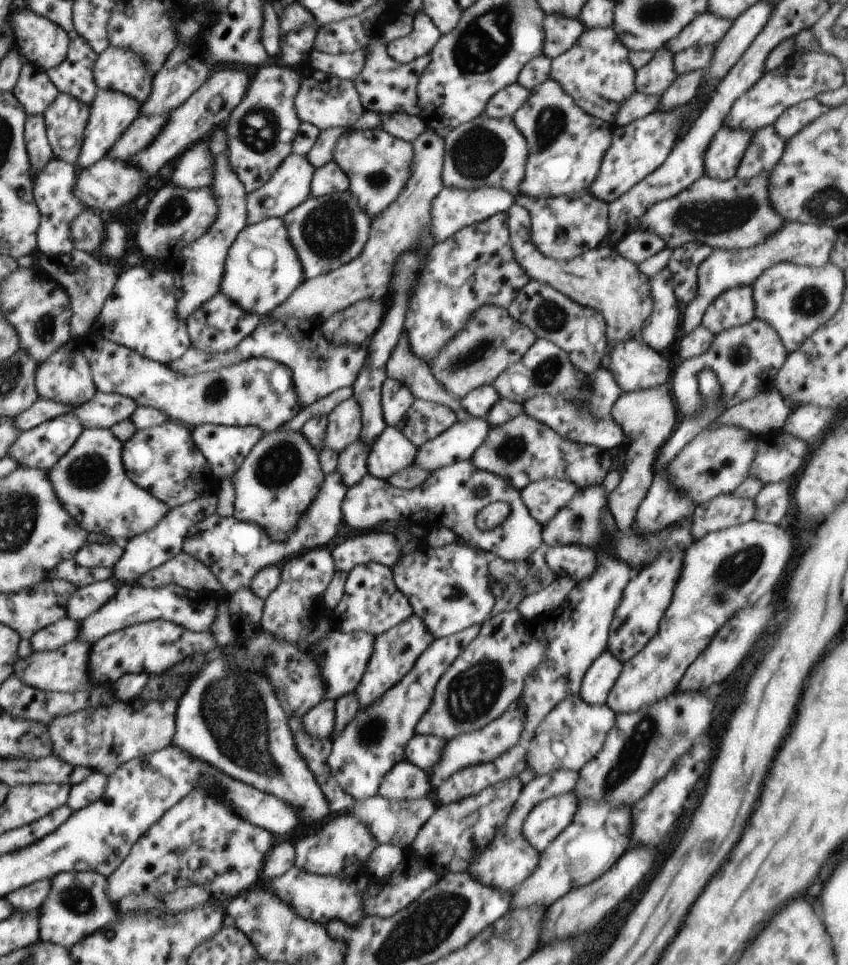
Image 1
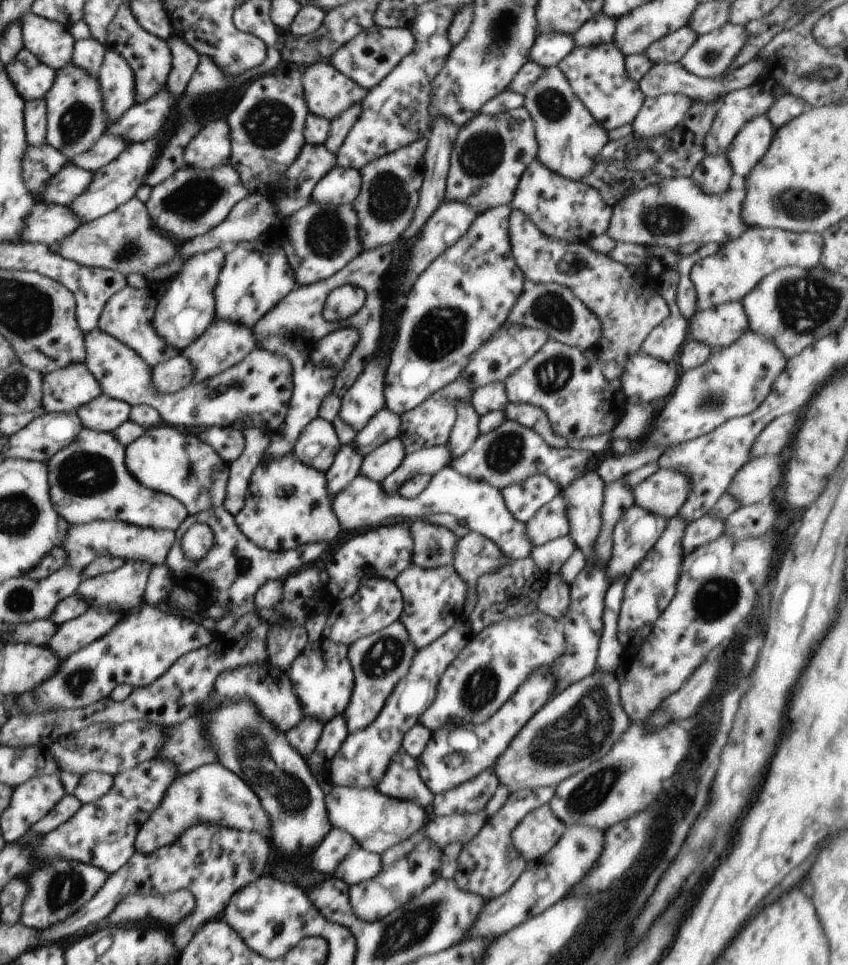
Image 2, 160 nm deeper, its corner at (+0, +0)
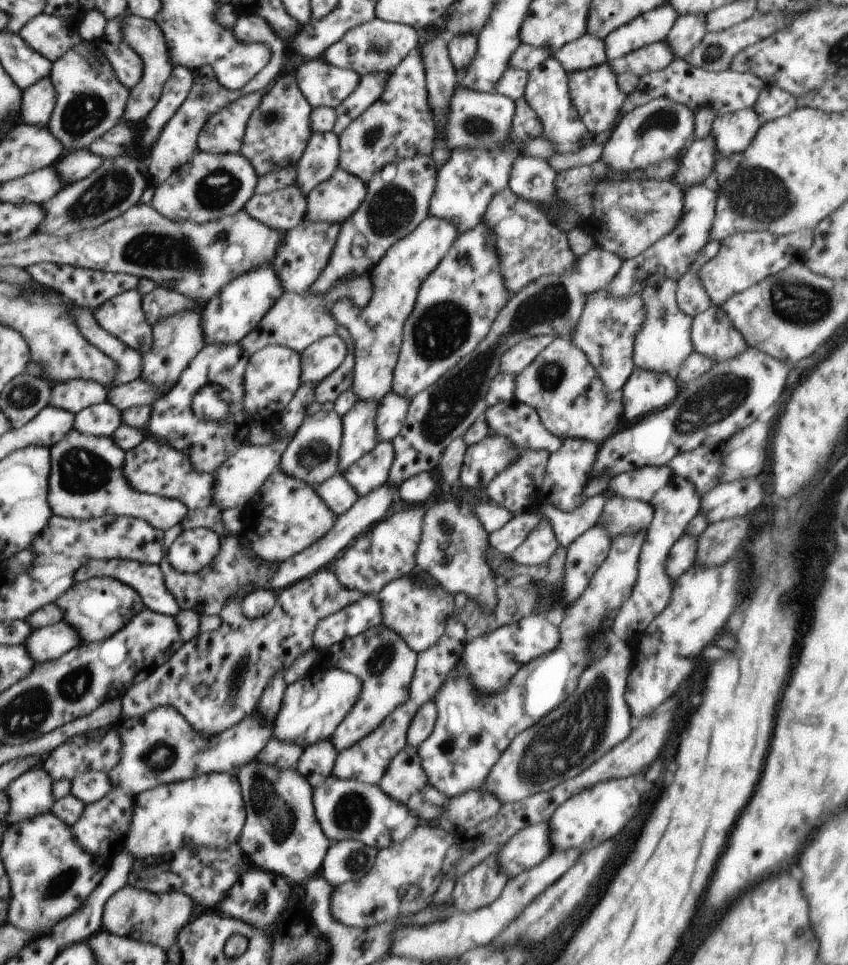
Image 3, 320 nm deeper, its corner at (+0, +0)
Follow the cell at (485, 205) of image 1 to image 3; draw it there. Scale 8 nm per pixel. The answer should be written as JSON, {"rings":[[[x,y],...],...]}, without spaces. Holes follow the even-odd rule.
{"rings":[[[428,215],[414,232],[395,242],[389,251],[379,260],[371,272],[371,283],[373,284],[370,304],[364,308],[358,308],[348,299],[338,301],[328,312],[328,320],[335,322],[339,327],[346,327],[354,341],[355,367],[353,372],[353,387],[357,395],[357,401],[376,401],[378,404],[384,395],[391,390],[393,381],[393,370],[398,362],[401,342],[403,339],[403,328],[406,320],[413,311],[418,291],[423,280],[440,264],[452,244],[458,238],[456,227],[448,221],[439,219],[434,215]]]}

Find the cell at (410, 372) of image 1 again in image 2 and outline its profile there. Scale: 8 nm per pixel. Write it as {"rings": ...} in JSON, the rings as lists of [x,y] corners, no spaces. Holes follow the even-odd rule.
{"rings":[[[460,404],[457,406],[457,413],[455,425],[447,442],[452,461],[470,450],[474,441],[481,434],[478,428],[480,416],[473,406]]]}

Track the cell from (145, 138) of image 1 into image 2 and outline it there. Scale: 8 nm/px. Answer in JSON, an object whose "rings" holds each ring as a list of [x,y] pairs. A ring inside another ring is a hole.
{"rings":[[[105,132],[90,150],[77,154],[72,163],[81,169],[95,173],[112,162],[126,148],[124,140],[122,137]]]}

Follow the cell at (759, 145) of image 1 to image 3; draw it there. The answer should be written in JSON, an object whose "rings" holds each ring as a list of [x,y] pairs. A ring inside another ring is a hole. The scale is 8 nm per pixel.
{"rings":[[[753,107],[715,115],[712,132],[717,150],[727,157],[741,153],[754,140],[761,125]]]}

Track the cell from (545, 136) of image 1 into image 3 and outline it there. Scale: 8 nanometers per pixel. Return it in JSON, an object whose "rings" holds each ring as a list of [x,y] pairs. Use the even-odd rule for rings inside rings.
{"rings":[[[552,54],[542,64],[529,71],[523,94],[523,97],[543,122],[541,136],[546,135],[551,138],[558,154],[575,153],[586,148],[583,146],[583,140],[588,130],[586,125],[580,120],[577,110],[572,104],[568,83],[569,74],[564,70],[564,67],[558,62],[554,54]]]}

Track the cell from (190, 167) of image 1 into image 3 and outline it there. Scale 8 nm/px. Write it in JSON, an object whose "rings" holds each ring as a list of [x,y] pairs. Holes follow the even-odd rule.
{"rings":[[[268,89],[245,94],[215,112],[203,124],[197,140],[198,150],[214,154],[238,153],[249,118]]]}

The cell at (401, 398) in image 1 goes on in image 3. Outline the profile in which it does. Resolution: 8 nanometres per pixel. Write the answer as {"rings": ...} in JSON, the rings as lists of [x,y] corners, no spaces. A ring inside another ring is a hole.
{"rings":[[[483,222],[476,228],[463,232],[452,244],[440,264],[423,280],[417,299],[403,328],[403,339],[398,362],[393,370],[392,391],[400,396],[412,398],[445,375],[464,356],[469,355],[488,334],[494,319],[508,302],[510,294],[501,275],[499,258],[489,236],[489,229]]]}

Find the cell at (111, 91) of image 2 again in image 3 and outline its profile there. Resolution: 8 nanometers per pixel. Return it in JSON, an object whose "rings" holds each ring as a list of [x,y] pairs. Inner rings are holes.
{"rings":[[[126,8],[118,16],[108,19],[102,41],[98,42],[118,80],[129,88],[129,92],[141,81],[144,68],[139,52],[125,39],[123,24],[130,15],[131,10]]]}

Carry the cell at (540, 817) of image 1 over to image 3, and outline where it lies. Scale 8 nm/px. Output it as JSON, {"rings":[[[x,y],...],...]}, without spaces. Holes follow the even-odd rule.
{"rings":[[[544,821],[540,824],[530,825],[518,831],[508,842],[505,842],[497,852],[497,865],[499,871],[504,873],[508,880],[522,874],[529,868],[539,865],[546,860],[552,852],[551,836],[549,833],[549,822]]]}

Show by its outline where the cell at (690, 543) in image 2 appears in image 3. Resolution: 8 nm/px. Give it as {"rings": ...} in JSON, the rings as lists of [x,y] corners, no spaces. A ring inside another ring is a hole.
{"rings":[[[682,535],[673,544],[665,562],[665,571],[674,584],[695,562],[696,551],[697,538],[690,535]]]}

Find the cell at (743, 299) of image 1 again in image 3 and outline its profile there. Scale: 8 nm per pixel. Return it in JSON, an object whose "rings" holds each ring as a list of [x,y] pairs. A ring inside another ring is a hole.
{"rings":[[[710,306],[693,318],[691,339],[694,351],[707,356],[713,363],[732,360],[748,348],[719,306]]]}

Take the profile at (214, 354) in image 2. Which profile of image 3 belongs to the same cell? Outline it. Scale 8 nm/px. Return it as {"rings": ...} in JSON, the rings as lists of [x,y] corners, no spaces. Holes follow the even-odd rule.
{"rings":[[[238,343],[205,344],[182,371],[178,382],[170,392],[153,404],[150,420],[145,429],[146,434],[156,441],[168,443],[175,451],[189,457],[189,461],[198,472],[214,473],[249,435],[251,422],[247,420],[243,405],[243,394],[246,388],[243,382],[248,361],[249,356],[241,350]],[[207,384],[220,385],[231,392],[230,414],[216,424],[202,422],[202,419],[192,412],[190,406],[193,394]]]}

